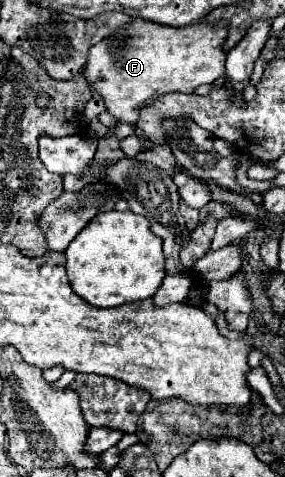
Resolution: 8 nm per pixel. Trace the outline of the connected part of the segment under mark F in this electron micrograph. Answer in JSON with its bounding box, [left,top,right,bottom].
[83,18,227,124]

